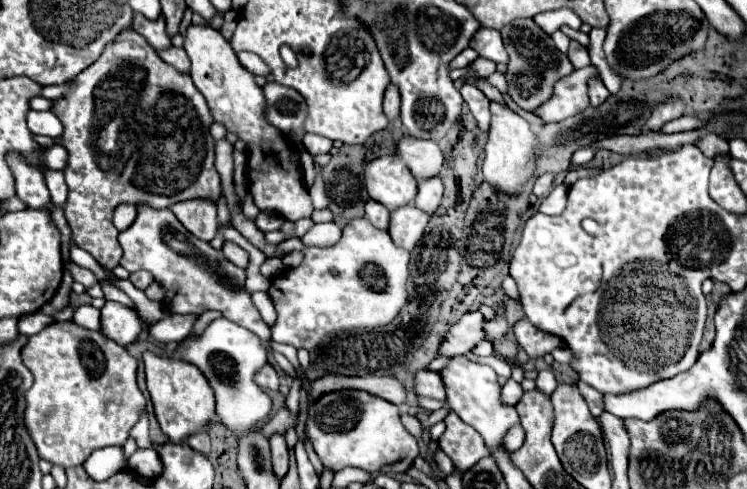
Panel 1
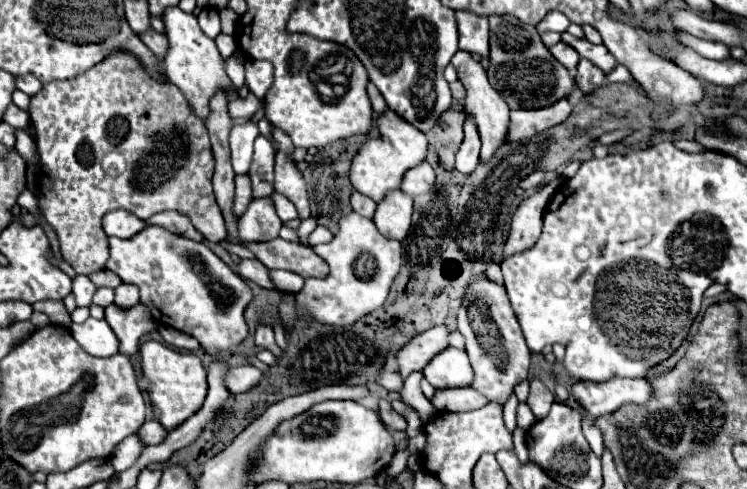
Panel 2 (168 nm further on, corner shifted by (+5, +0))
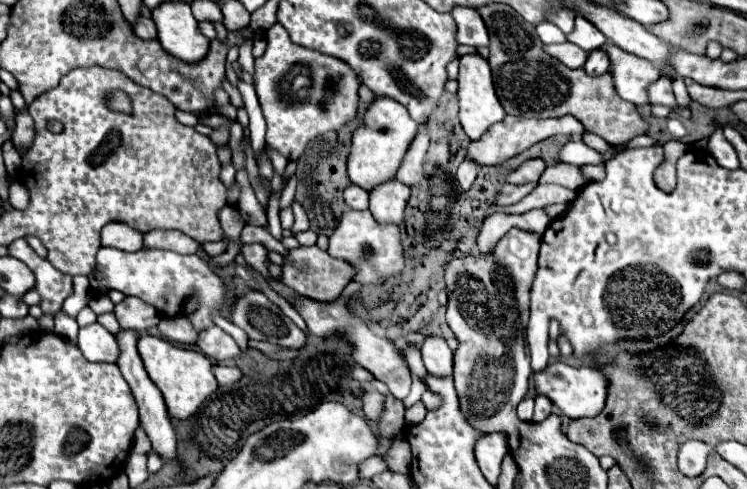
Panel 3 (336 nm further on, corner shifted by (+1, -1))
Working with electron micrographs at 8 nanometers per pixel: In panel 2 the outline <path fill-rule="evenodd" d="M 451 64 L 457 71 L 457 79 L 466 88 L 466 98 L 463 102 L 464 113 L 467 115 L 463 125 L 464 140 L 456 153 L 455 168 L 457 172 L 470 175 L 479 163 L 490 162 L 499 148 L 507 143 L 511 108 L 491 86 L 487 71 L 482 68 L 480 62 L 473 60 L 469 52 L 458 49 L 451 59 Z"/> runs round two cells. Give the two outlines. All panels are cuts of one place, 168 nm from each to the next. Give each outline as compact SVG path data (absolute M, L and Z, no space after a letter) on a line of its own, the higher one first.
M458 49L458 52L451 59L451 64L457 71L457 79L466 88L466 98L463 102L464 113L465 115L472 115L480 133L479 163L487 164L492 160L492 157L495 157L499 148L507 143L511 108L508 107L504 98L498 94L498 91L491 86L487 78L487 71L482 68L480 62L473 60L469 52Z
M467 115L463 125L464 140L455 157L455 168L457 172L470 175L479 164L481 151L481 138L475 119Z

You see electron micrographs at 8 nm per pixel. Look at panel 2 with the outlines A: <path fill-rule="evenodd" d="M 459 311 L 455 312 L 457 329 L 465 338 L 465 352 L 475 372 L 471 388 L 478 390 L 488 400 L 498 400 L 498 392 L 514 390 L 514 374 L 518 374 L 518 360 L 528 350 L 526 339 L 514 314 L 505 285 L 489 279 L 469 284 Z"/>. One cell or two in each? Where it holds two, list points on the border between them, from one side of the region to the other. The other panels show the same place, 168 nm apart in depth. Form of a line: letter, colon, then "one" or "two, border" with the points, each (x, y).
A: one

